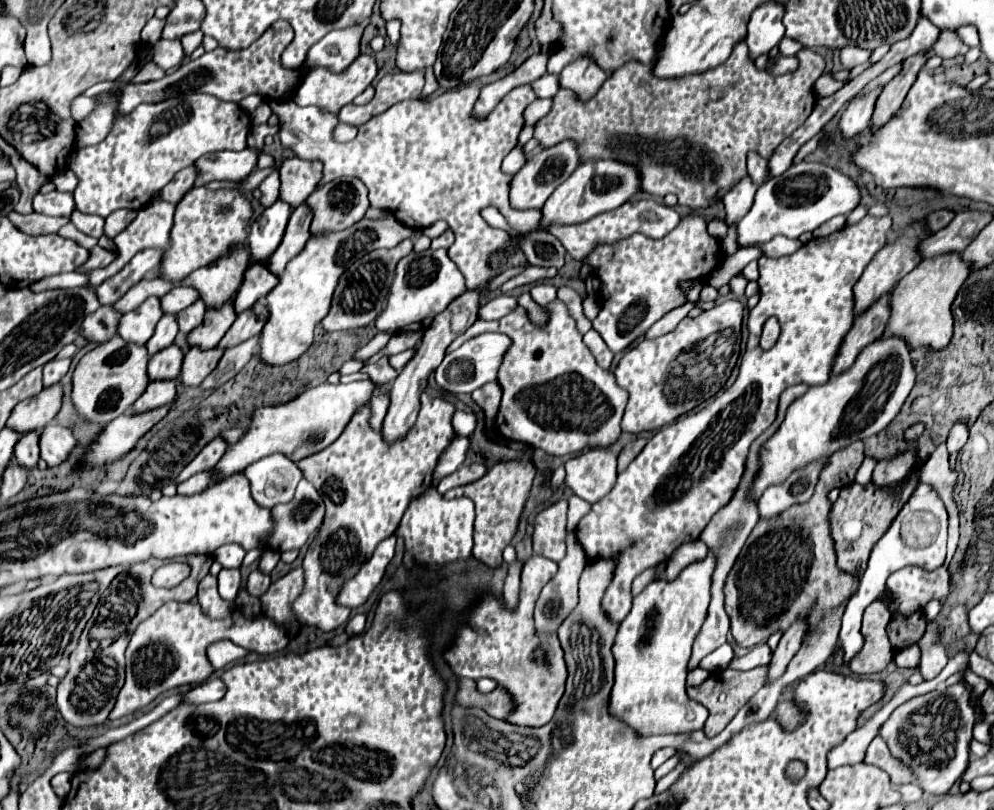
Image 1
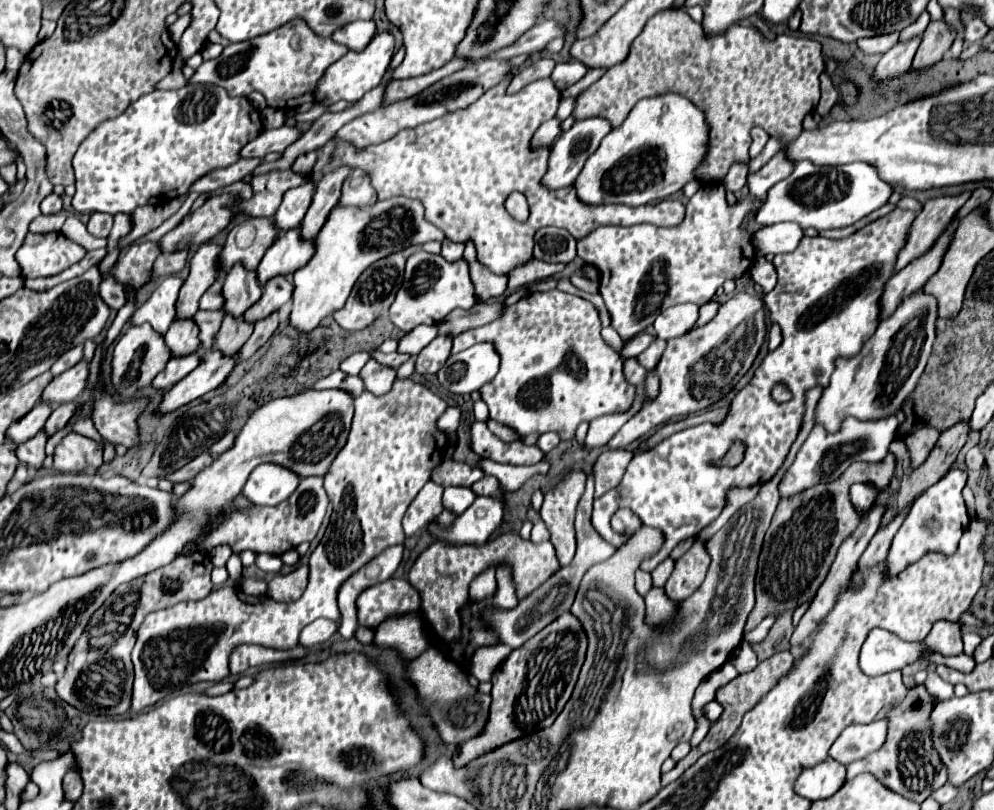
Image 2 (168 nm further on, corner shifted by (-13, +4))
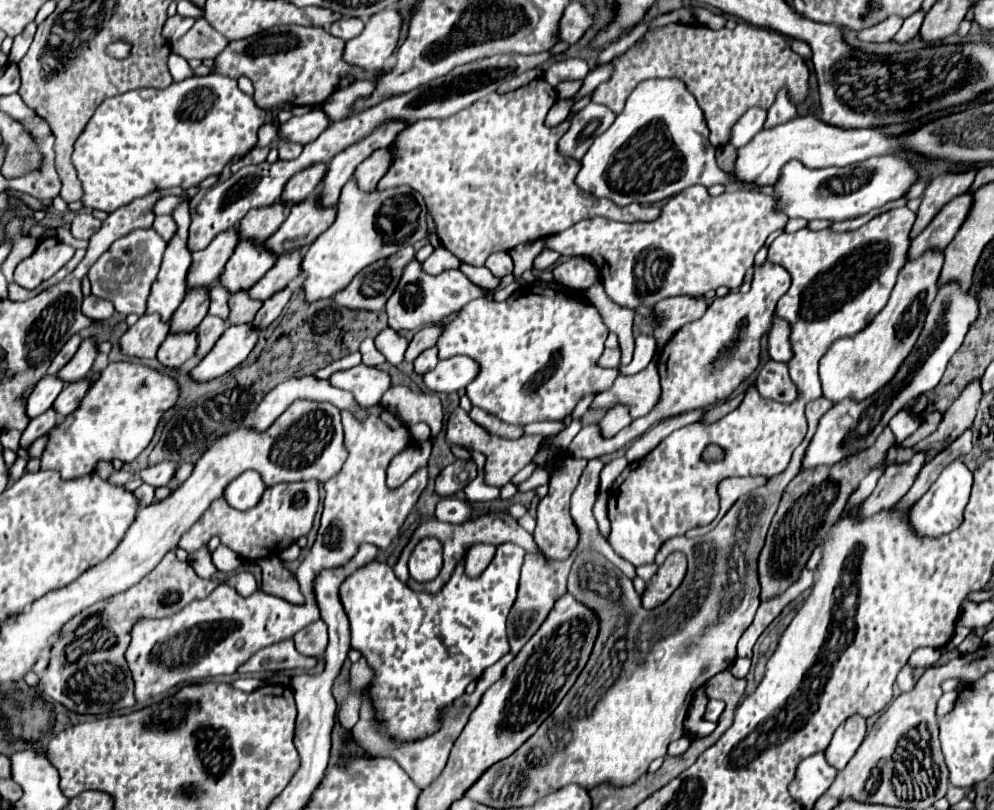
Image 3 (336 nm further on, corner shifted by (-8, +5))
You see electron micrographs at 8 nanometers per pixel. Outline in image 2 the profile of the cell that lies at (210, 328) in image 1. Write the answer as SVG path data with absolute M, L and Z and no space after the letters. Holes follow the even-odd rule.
M242 265L232 267L232 271L224 279L222 295L224 295L222 311L228 313L228 315L242 317L244 311L250 305L254 305L262 295L262 289L258 285L256 273L254 271L246 271Z

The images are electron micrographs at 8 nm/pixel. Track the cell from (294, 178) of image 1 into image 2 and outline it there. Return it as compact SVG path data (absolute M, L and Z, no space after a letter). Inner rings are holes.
M306 153L306 155L300 155L296 159L296 163L292 165L292 171L300 173L306 177L306 181L312 181L312 167L316 165L316 153Z

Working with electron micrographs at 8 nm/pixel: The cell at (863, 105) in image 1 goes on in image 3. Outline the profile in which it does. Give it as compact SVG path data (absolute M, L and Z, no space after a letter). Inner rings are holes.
M917 10L915 14L907 16L907 18L905 18L905 22L903 22L903 26L901 26L901 30L899 30L899 32L897 32L897 36L893 38L893 42L903 44L903 42L911 40L911 38L919 32L923 18L925 18L925 12L923 12L923 10Z

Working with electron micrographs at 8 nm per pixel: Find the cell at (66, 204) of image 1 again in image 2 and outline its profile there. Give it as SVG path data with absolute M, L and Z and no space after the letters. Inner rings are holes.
M52 193L52 195L44 197L40 209L42 209L44 215L52 215L52 213L60 213L60 211L62 211L62 205L64 205L64 203L62 203L62 197L56 195L56 193Z

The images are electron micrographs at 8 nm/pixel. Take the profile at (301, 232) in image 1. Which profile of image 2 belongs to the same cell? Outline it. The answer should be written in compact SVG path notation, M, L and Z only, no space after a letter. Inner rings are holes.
M340 167L340 169L334 169L334 171L326 171L324 177L318 181L312 205L310 205L306 217L300 225L300 237L302 239L314 239L318 235L318 231L324 225L328 213L336 207L336 203L340 199L342 181L348 175L350 175L350 169Z

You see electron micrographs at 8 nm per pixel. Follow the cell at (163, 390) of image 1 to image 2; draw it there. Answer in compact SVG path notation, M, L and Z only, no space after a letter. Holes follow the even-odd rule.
M192 353L192 355L186 355L186 357L172 357L168 361L166 369L152 381L152 387L158 389L158 391L170 389L174 383L178 383L180 379L190 375L198 367L198 363L200 363L198 353Z

